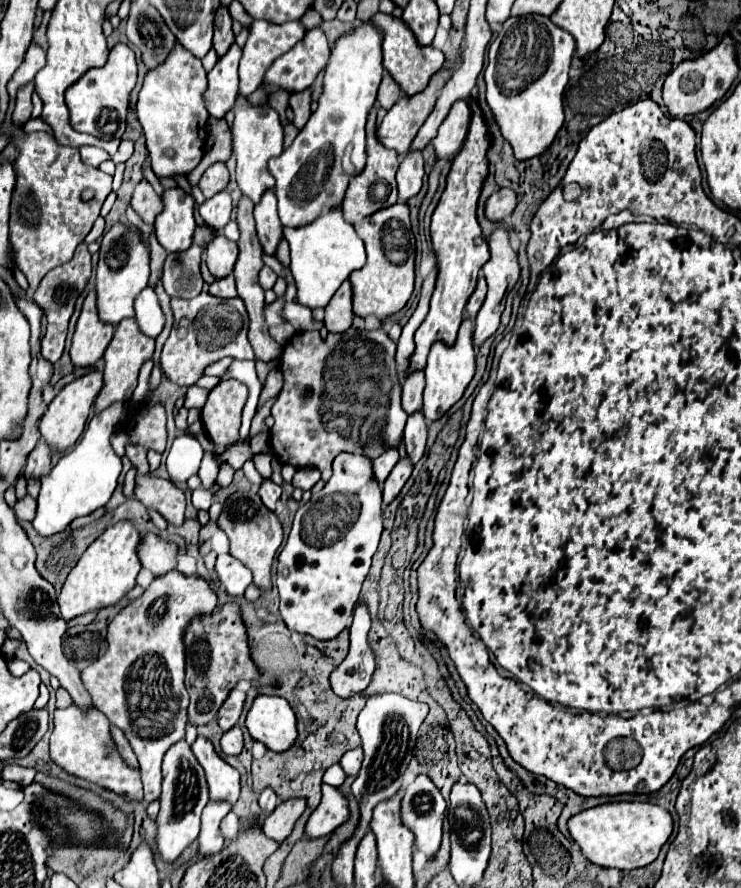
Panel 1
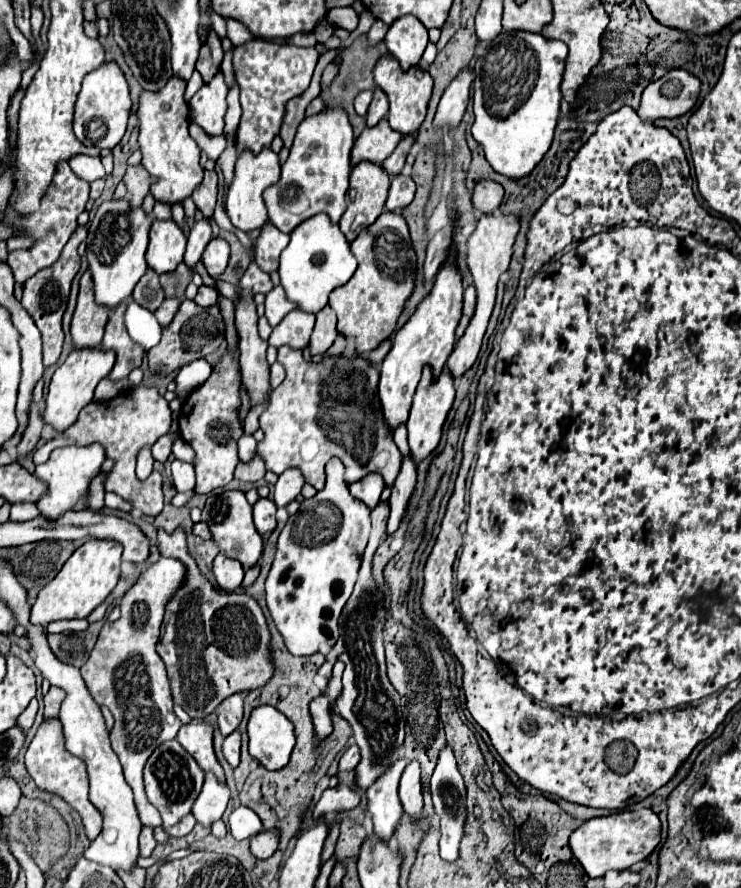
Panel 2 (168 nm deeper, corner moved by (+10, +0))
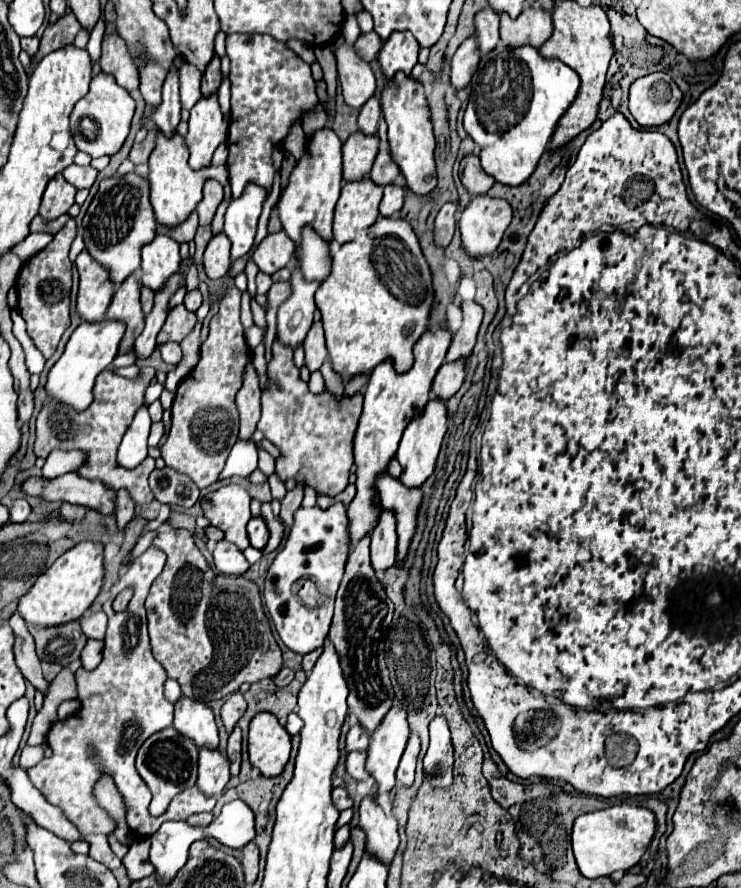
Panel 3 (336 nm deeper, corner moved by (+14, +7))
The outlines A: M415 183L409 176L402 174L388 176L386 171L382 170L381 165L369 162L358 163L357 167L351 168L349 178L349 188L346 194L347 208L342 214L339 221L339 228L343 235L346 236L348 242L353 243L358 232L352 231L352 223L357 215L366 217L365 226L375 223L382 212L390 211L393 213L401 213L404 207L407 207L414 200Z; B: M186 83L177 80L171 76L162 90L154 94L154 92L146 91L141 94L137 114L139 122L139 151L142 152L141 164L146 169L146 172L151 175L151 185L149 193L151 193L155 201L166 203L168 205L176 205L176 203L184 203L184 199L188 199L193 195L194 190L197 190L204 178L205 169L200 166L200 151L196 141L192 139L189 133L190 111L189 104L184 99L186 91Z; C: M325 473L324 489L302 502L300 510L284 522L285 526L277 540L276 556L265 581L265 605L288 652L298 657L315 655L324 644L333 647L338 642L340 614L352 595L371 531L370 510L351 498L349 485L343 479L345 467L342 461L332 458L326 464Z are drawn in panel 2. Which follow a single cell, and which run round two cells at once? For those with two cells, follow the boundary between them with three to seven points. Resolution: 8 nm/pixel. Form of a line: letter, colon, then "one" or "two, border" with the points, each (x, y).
A: two, border (391, 176), (384, 203), (385, 209)
B: one
C: one

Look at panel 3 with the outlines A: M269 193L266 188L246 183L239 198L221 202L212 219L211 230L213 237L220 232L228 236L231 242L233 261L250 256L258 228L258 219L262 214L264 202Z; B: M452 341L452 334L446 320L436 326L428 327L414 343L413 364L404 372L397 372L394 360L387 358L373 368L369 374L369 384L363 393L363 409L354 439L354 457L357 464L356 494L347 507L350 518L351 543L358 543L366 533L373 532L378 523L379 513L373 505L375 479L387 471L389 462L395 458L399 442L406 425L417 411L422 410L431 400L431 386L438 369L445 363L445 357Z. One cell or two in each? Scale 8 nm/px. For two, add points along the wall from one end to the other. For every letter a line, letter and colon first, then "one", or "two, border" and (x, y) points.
A: two, border (232, 199), (223, 214), (223, 231)
B: one

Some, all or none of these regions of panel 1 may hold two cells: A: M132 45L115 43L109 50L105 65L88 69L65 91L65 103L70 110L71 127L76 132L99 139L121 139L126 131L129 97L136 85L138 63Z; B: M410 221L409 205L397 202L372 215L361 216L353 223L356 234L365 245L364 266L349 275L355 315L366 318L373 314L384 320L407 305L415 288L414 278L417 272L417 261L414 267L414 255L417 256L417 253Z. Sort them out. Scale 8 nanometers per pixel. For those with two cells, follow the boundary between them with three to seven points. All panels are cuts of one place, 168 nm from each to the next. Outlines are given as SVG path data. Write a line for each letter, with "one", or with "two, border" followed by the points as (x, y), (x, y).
A: one
B: one

